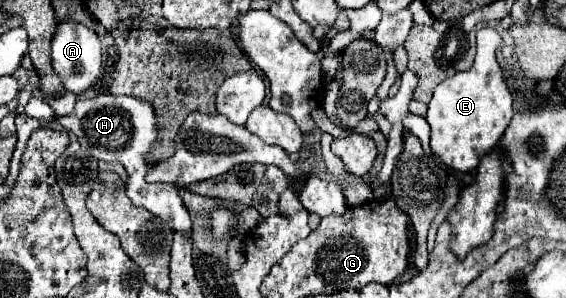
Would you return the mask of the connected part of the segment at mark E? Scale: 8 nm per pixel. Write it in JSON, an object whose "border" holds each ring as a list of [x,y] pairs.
{"border":[[[484,27],[476,33],[476,59],[470,71],[456,73],[450,79],[444,79],[428,103],[426,121],[432,129],[430,145],[432,151],[456,171],[476,171],[480,159],[490,153],[504,135],[506,127],[514,115],[514,99],[508,91],[502,69],[496,63],[496,49],[500,47],[500,33]]]}

